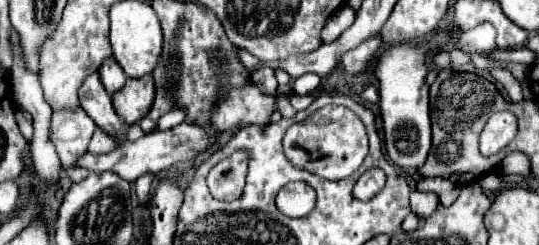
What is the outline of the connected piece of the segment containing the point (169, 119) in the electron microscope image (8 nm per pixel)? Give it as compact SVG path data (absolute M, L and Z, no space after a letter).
M173 110L173 112L169 112L169 114L165 114L161 120L159 120L159 124L157 124L157 130L159 132L163 132L163 130L169 130L169 128L173 128L173 126L177 126L177 124L181 124L185 120L185 110Z

